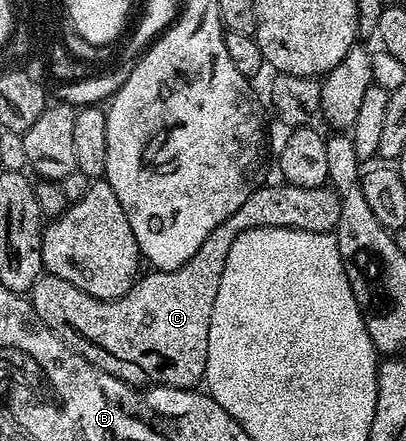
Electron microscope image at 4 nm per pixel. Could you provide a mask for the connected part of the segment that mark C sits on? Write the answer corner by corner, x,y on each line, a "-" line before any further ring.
278,184
279,186
263,186
252,189
251,195
245,200
245,204
241,204
241,208
237,208
237,212
233,212
231,218
226,218
217,228
213,228
213,232
201,244
199,251
187,261
183,266
179,266
175,270
155,270
151,274
144,273
142,276
136,277
131,283
126,294
122,294
119,298
104,300
94,298
87,291
77,288
73,284
69,284
69,280
61,280
56,274
48,274
46,272
40,274
38,280
31,285
29,291
29,303
37,312
37,316
45,325
50,328
61,341
72,350
74,354
79,354
88,362
93,364
99,370
105,371
109,376
113,376
115,381
120,384
128,382
131,388
146,388
152,386
168,386
171,389
181,389
190,391
192,388
198,387
204,381
207,373
207,349
209,348
209,324
211,323
211,313
213,312
213,300
217,300
217,288
221,284
221,272
223,271
223,261
225,256
229,254
229,248
233,244
233,240
243,230
251,230
254,226
284,226
285,228
293,228
294,230
305,230
307,232
321,232
329,234
334,231
335,225
338,223
338,216
341,214
341,198
338,191
332,189
330,185
326,186
292,186
290,184

